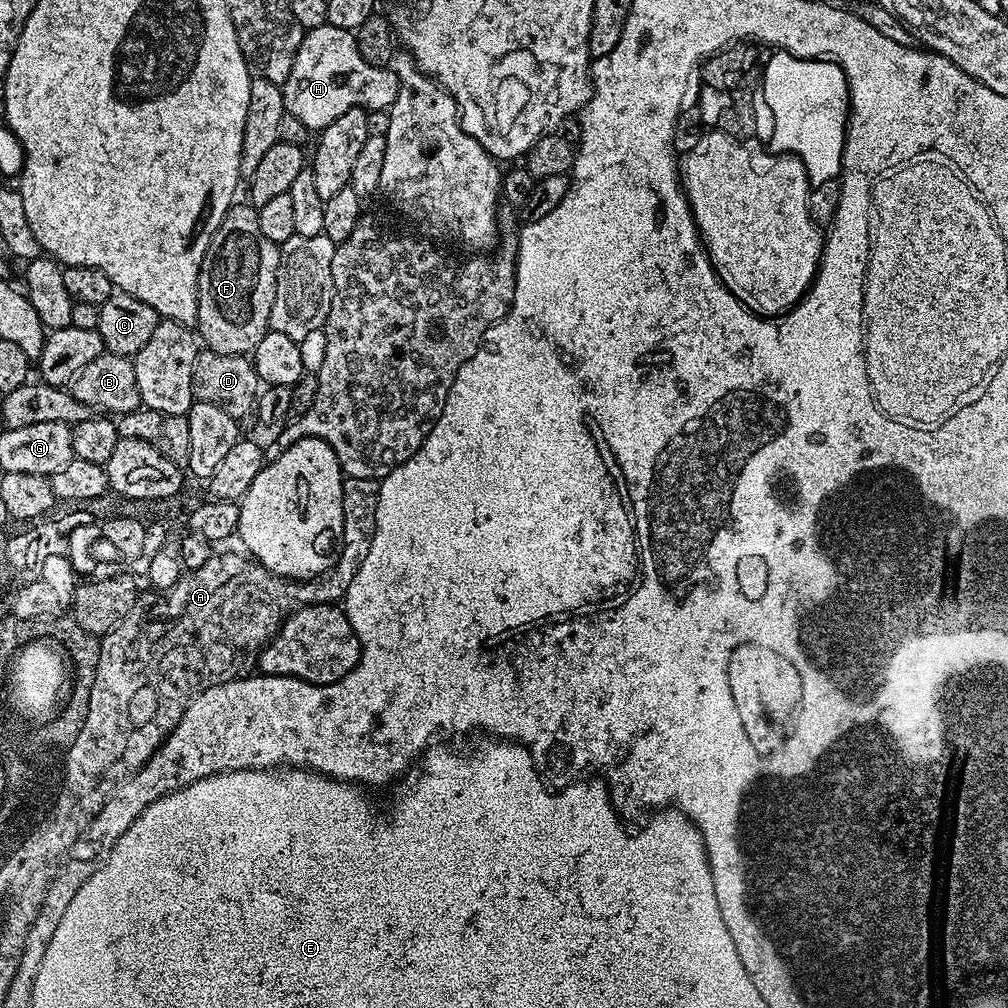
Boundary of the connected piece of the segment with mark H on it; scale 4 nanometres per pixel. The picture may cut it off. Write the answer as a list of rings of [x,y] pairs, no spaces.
[[[323,24],[305,31],[284,89],[284,111],[294,114],[302,126],[319,130],[330,126],[346,110],[363,106],[368,112],[389,109],[398,98],[398,78],[391,67],[375,68],[359,54],[351,31]]]

